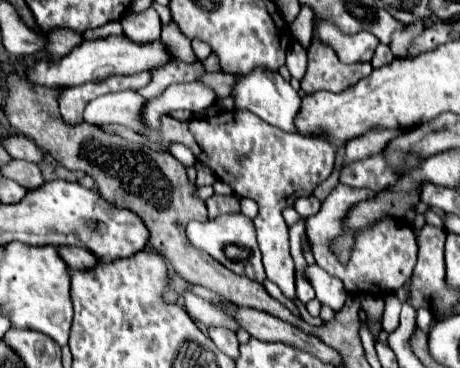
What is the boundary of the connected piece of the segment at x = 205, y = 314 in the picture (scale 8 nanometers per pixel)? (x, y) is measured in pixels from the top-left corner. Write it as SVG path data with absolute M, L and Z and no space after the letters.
M185 292L185 294L181 294L181 298L183 298L183 304L185 304L187 312L189 312L193 318L201 320L205 326L211 326L211 324L213 324L213 326L225 326L225 328L229 328L229 330L233 330L233 332L239 330L239 324L237 324L233 318L229 318L227 314L223 314L223 312L217 310L215 306L207 304L207 300L195 296L193 292Z

